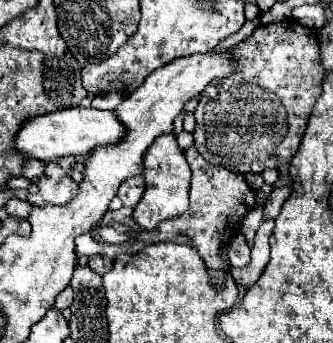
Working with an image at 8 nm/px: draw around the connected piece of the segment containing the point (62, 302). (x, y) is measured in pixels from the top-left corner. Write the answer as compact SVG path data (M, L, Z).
M66 287L58 297L56 297L56 303L54 303L54 309L58 311L64 311L66 307L72 305L72 287Z

